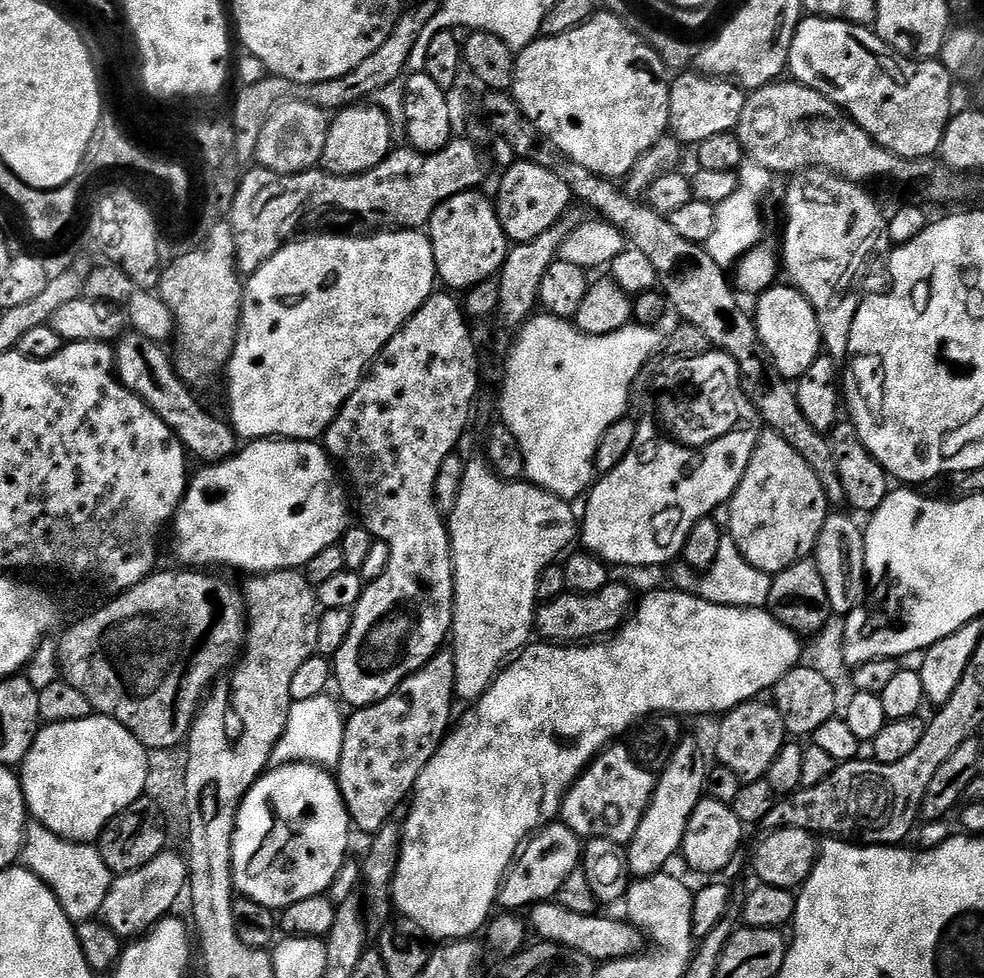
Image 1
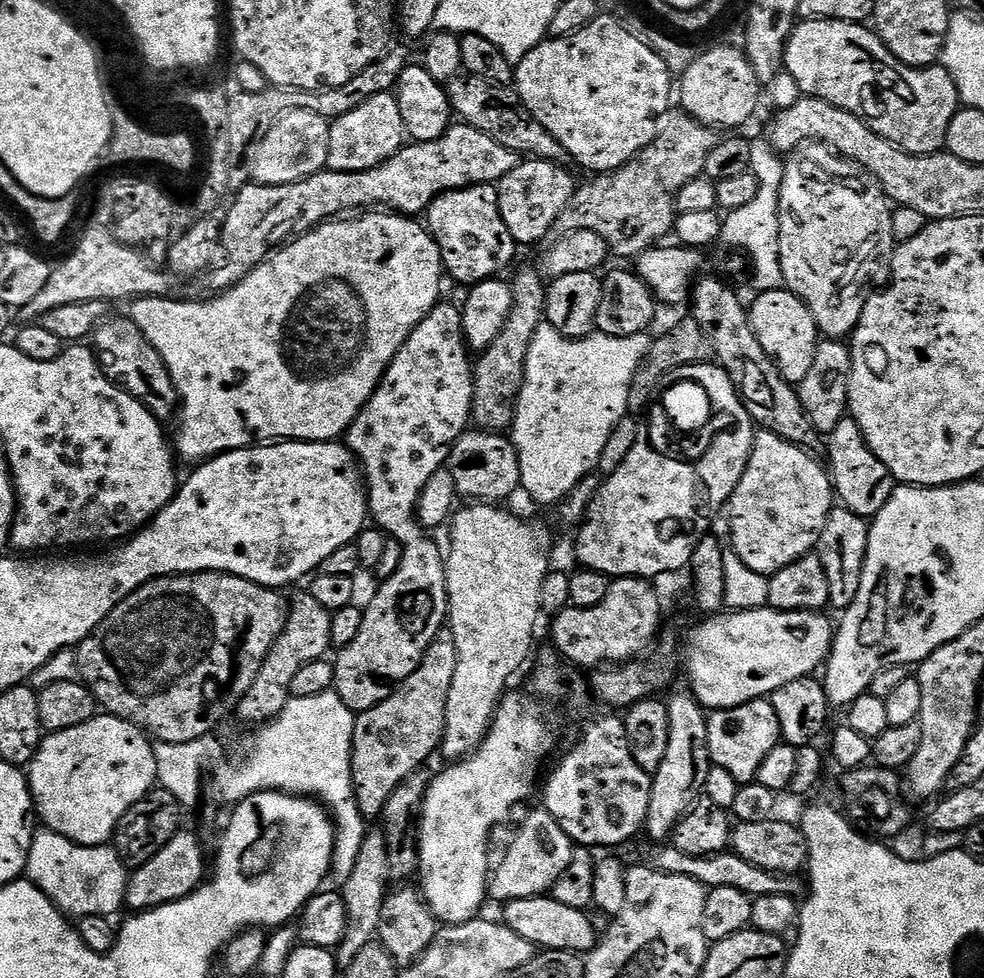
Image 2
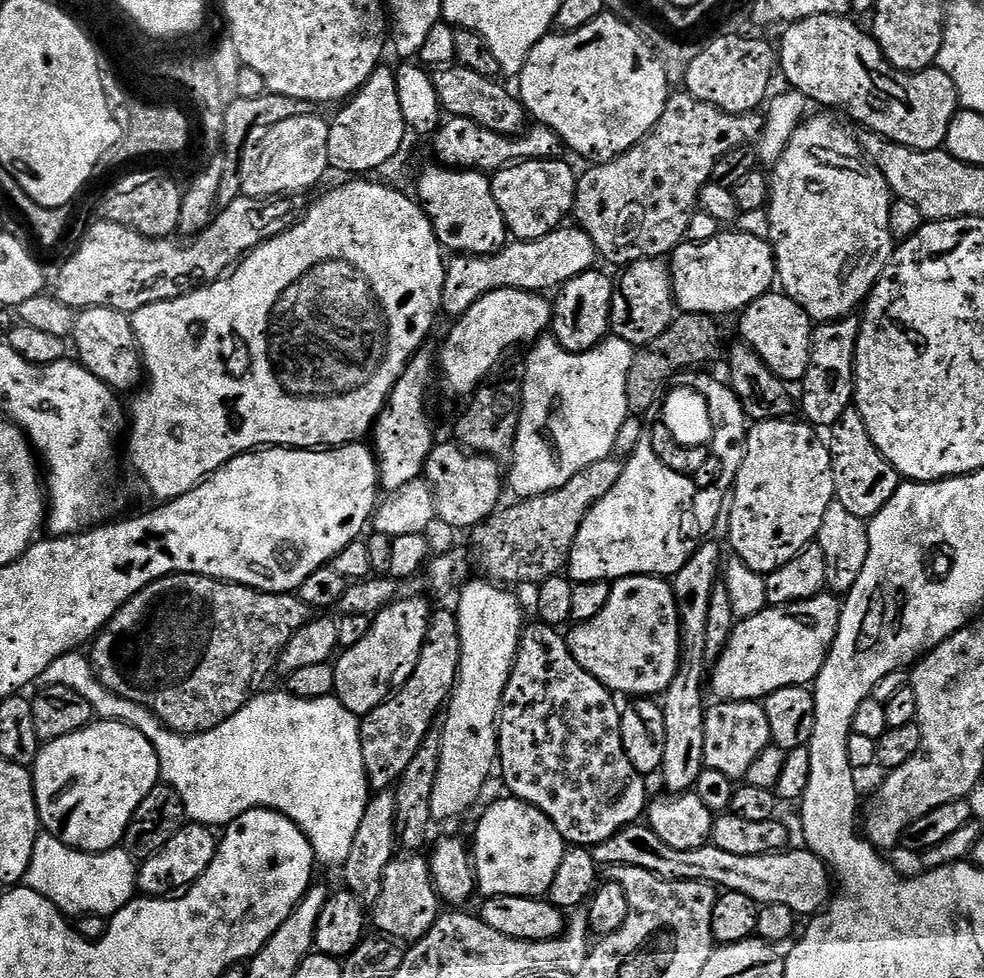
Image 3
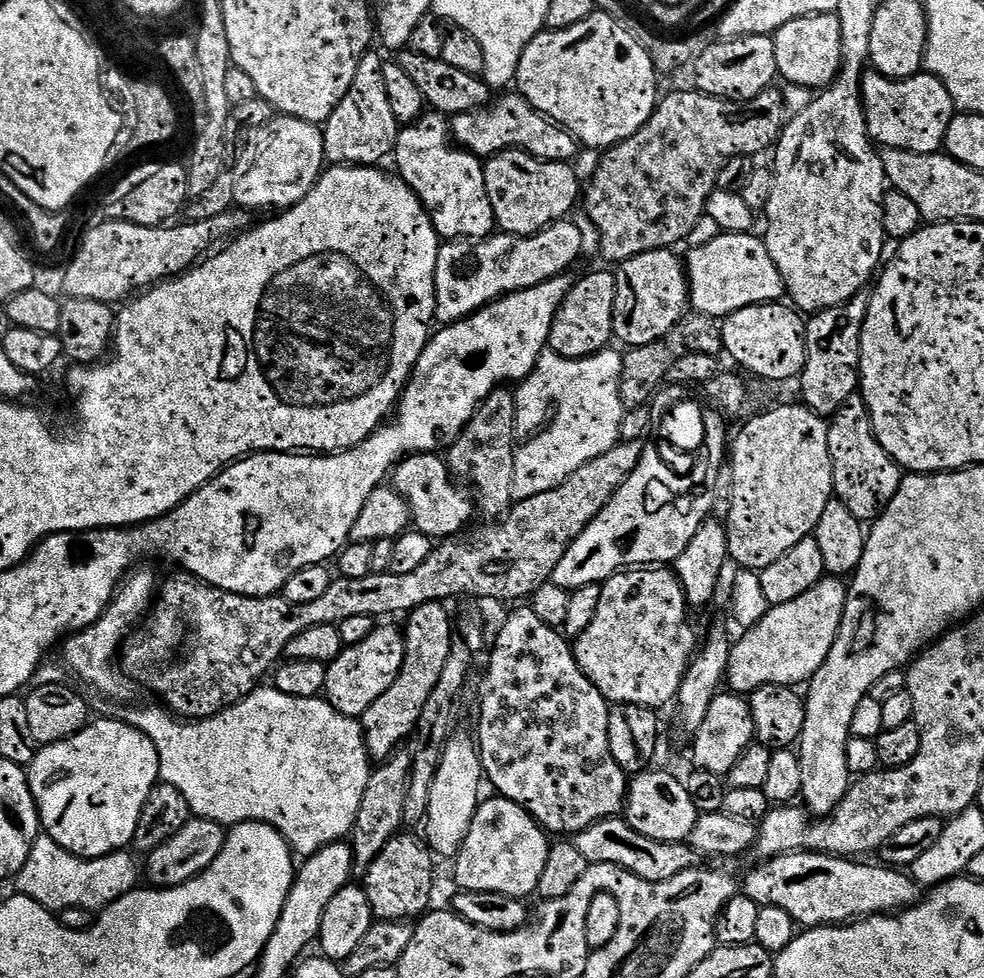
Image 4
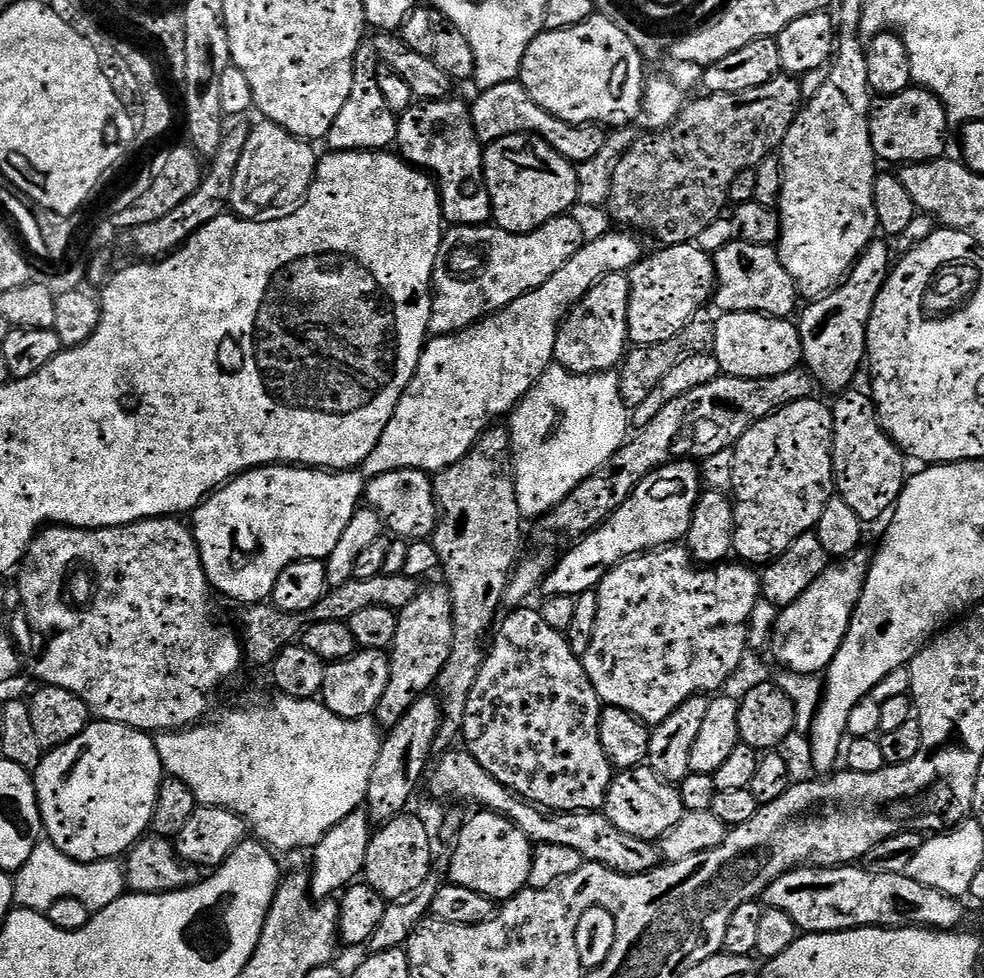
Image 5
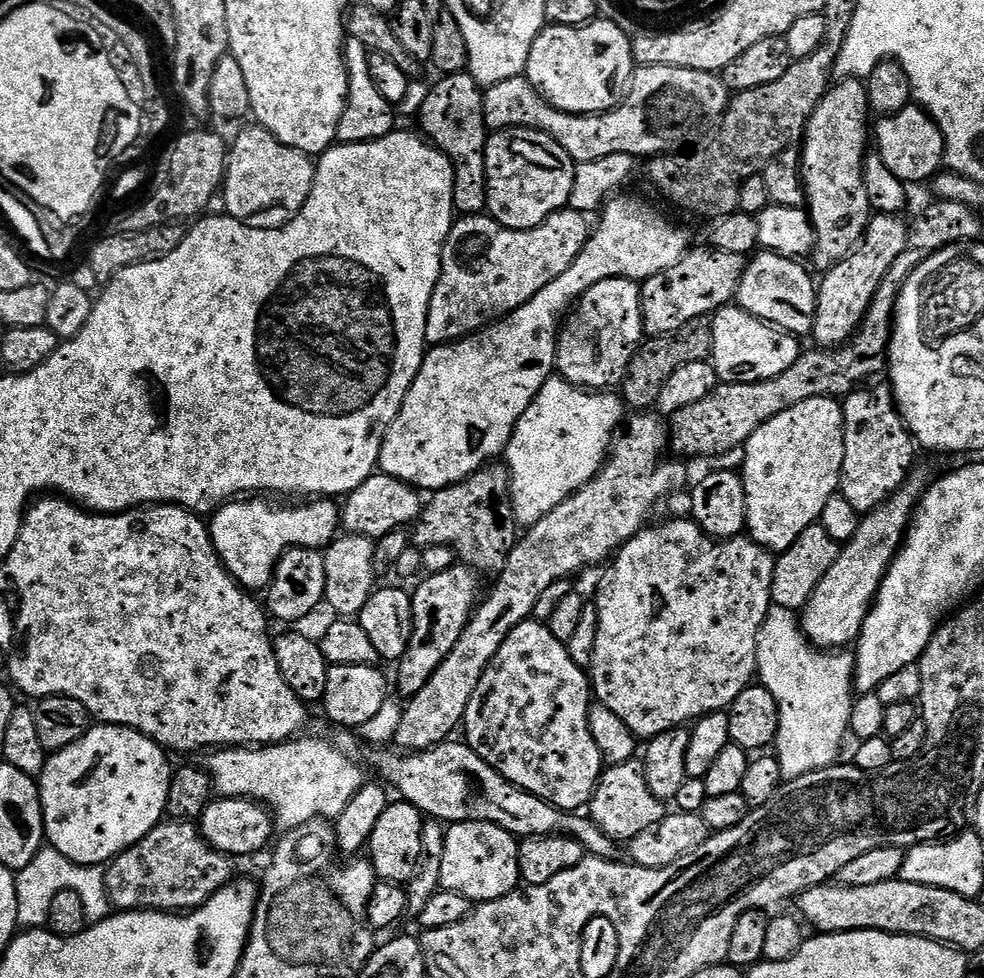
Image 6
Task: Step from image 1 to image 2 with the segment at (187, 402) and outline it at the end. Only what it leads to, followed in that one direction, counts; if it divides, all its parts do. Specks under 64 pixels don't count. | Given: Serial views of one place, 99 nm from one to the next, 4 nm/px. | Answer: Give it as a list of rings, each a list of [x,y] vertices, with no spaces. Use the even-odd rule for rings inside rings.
[[[127,315],[117,320],[105,319],[91,337],[90,344],[96,354],[96,360],[105,378],[116,384],[126,394],[133,396],[146,410],[156,415],[161,422],[175,417],[178,412],[178,397],[176,387],[170,378],[170,370],[166,370],[166,362],[162,362],[162,354],[150,346],[146,334],[138,330],[138,326]]]

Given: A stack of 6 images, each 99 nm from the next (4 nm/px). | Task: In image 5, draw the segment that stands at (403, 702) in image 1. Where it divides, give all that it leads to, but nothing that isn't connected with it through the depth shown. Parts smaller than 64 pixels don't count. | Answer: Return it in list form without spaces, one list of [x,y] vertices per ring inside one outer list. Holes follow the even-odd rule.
[[[421,587],[405,608],[399,609],[398,630],[390,649],[390,682],[386,682],[386,691],[378,702],[374,719],[381,729],[393,728],[418,702],[418,698],[433,691],[436,679],[442,674],[450,658],[450,646],[454,638],[454,618],[452,617],[452,594],[447,587]]]

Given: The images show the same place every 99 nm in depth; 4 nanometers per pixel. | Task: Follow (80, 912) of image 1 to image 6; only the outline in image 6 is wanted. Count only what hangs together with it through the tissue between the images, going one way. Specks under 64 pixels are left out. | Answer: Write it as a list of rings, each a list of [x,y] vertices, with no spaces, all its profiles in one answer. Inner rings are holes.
[[[51,846],[40,849],[40,853],[26,866],[17,871],[15,893],[18,896],[18,926],[26,930],[47,925],[50,904],[56,894],[62,890],[74,890],[74,894],[82,898],[82,906],[86,906],[89,921],[103,920],[109,915],[108,891],[104,881],[105,869],[90,864],[75,864],[70,858]]]

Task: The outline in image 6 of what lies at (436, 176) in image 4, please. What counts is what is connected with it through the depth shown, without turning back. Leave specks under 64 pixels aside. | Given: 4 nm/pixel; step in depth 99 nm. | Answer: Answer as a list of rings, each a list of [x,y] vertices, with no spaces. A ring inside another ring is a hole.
[[[466,70],[449,76],[441,75],[440,81],[429,90],[420,104],[420,128],[429,144],[446,154],[454,170],[454,194],[452,202],[460,214],[480,214],[488,207],[488,183],[484,169],[484,143],[488,141],[490,129],[484,121],[484,94],[482,85]]]

